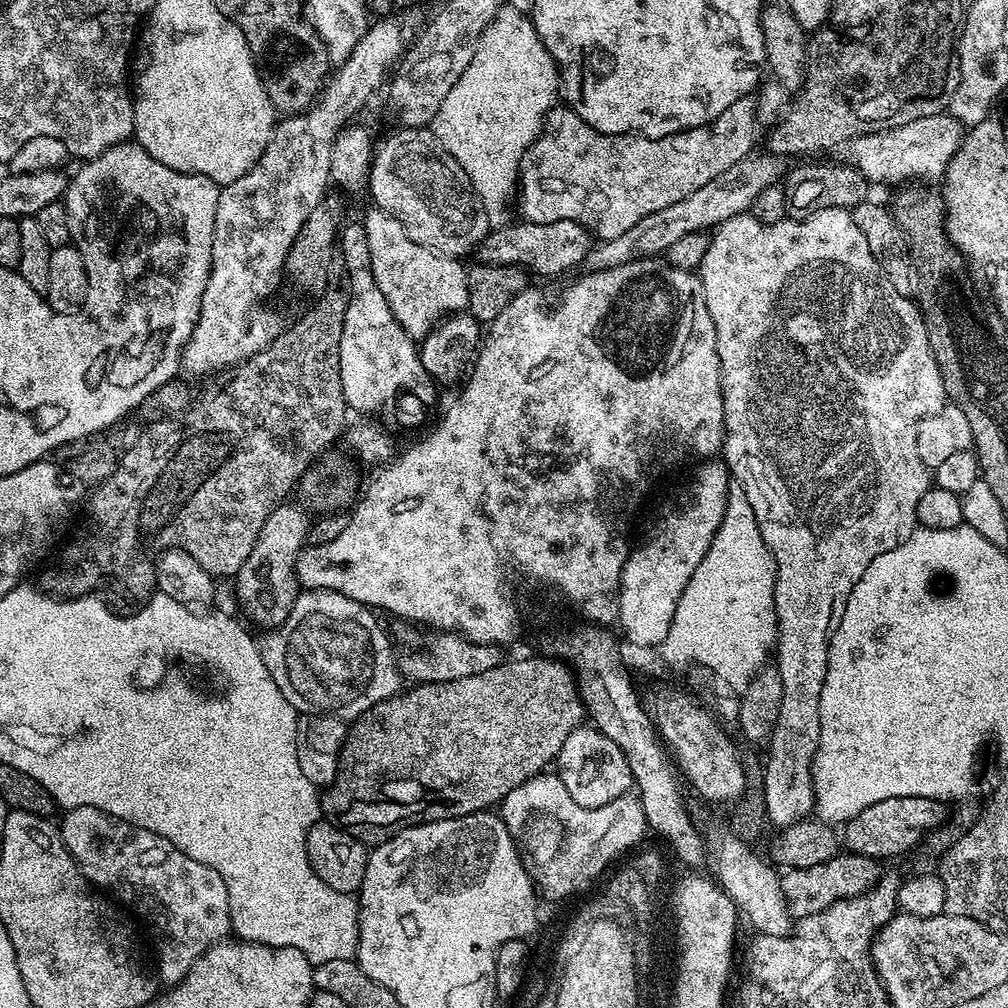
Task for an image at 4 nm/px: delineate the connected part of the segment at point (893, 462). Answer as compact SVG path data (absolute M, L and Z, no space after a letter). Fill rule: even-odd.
M844 206L814 208L803 218L796 219L800 220L785 218L765 222L753 216L751 211L738 214L734 218L726 218L711 233L705 257L698 267L706 310L714 322L714 334L718 342L724 395L722 459L728 466L731 479L740 483L737 484L739 491L743 492L746 502L750 502L750 510L760 523L762 538L768 543L772 558L776 560L774 602L778 635L774 649L774 667L782 682L782 702L772 738L766 744L768 758L766 756L764 764L764 786L767 823L776 824L777 829L788 828L800 820L809 819L816 807L812 759L816 756L820 741L820 695L828 669L828 637L834 624L834 609L841 597L852 591L856 578L864 573L870 562L874 562L874 558L878 558L878 554L898 547L916 531L918 502L930 487L930 469L918 456L916 430L924 417L938 414L946 406L942 374L938 370L938 362L934 362L920 310L884 275L880 261L874 259L870 246L866 246L866 238L862 238L862 230L854 226L851 211Z

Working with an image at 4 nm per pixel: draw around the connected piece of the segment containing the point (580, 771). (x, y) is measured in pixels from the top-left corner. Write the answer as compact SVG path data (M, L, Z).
M581 726L573 730L570 738L566 738L566 742L562 742L562 750L554 764L555 767L560 767L558 775L562 786L566 786L570 798L574 798L574 802L578 802L578 806L583 808L606 806L619 796L629 795L630 789L633 787L630 766L622 754L622 750L618 750L618 746L614 746L614 742L610 742L610 738L606 738L606 734L602 734L595 726Z

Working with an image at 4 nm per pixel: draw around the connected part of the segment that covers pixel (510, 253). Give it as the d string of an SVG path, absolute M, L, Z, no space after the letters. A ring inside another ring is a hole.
M569 220L550 224L519 223L500 228L497 232L496 229L489 231L474 249L474 256L478 258L476 260L481 265L515 266L529 273L537 272L540 276L560 276L575 264L583 265L588 259L589 250L594 246L588 229Z

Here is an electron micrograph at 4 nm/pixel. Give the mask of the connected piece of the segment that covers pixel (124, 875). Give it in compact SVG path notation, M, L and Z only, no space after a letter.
M78 804L65 812L68 813L64 821L59 821L58 831L60 841L72 857L73 864L93 889L107 894L113 901L121 900L144 919L152 935L152 948L156 951L156 972L164 986L179 984L205 950L215 948L229 939L232 932L230 898L226 882L222 882L218 870L210 870L210 866L206 866L203 860L190 858L190 854L178 850L174 842L145 828L127 824L125 820L115 820L90 804Z

